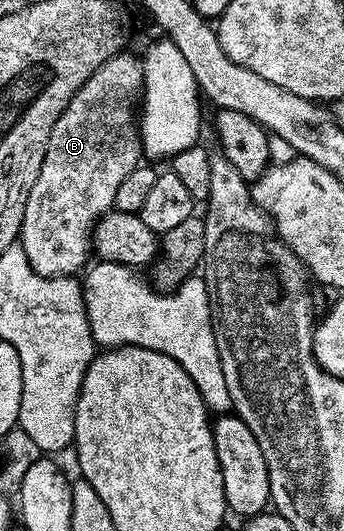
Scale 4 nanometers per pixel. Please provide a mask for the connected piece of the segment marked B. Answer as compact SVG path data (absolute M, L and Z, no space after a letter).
M129 52L114 54L103 66L96 68L92 76L88 76L64 112L60 112L60 120L56 120L52 136L48 136L48 148L44 152L44 164L40 164L40 176L36 176L36 184L32 184L28 192L28 204L24 204L20 235L20 245L28 256L28 264L32 264L40 276L74 276L79 273L78 269L81 271L87 265L86 257L92 254L94 225L112 209L116 191L127 178L128 172L132 172L132 168L143 161L143 139L136 121L136 111L142 100L143 80L141 57L133 58Z

